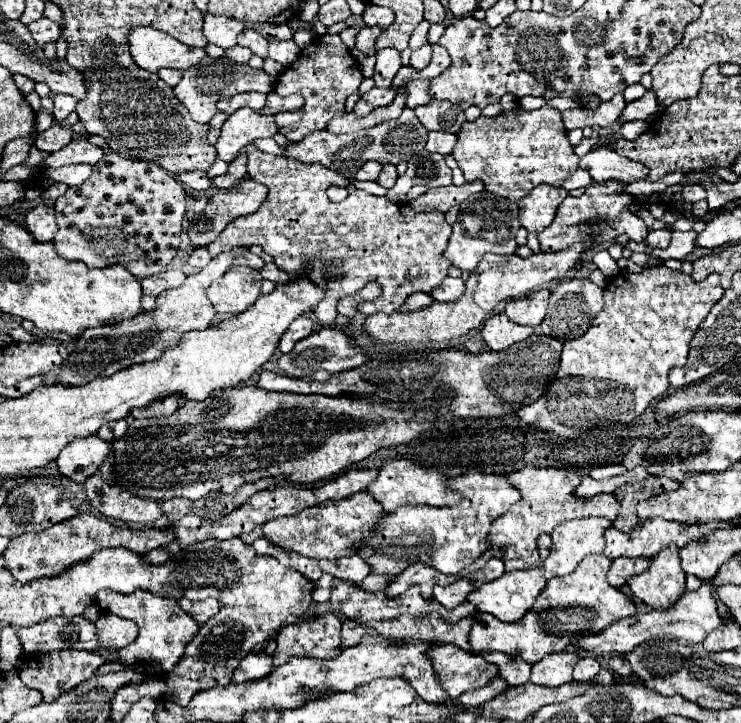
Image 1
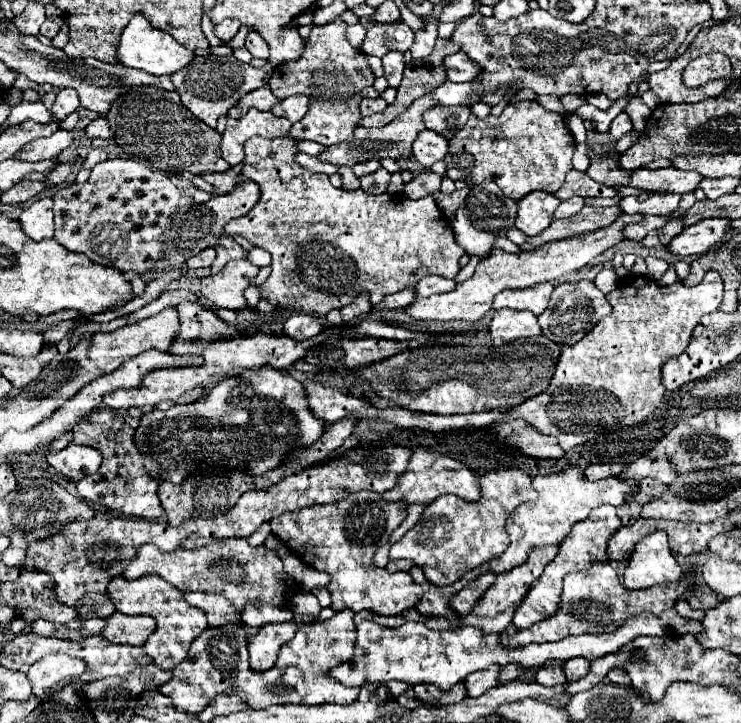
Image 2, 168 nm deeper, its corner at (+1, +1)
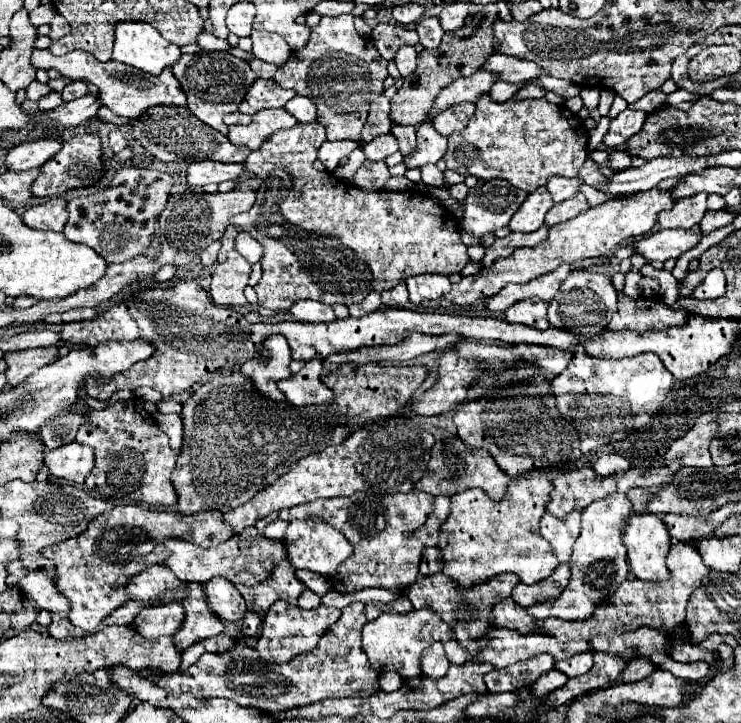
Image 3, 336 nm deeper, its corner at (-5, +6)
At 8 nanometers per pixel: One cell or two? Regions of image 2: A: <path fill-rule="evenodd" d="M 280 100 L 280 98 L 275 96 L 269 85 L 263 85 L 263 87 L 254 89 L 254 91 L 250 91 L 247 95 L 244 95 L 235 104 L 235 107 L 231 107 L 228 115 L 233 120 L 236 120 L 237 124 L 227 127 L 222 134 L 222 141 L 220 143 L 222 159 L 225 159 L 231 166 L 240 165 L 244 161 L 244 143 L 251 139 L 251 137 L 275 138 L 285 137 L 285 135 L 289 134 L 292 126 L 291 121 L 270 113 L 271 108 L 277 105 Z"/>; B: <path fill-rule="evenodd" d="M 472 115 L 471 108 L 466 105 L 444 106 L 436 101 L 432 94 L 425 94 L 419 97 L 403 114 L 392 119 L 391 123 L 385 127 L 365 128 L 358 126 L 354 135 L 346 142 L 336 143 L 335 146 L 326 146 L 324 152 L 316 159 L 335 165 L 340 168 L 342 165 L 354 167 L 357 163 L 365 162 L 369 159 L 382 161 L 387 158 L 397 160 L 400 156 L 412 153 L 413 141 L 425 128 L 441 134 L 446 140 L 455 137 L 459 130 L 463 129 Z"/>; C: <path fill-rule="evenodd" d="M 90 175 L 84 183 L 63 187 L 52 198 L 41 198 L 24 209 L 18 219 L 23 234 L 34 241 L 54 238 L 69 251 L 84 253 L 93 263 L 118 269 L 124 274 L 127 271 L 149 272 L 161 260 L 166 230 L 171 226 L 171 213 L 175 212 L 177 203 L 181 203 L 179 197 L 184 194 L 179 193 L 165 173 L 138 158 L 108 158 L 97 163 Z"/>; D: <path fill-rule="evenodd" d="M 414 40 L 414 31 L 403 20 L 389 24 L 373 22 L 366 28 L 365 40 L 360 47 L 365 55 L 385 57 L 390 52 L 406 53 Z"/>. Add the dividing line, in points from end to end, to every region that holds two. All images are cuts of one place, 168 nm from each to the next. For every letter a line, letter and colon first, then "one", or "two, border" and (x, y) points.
A: two, border (269, 112), (251, 108), (236, 120)
B: two, border (440, 104), (428, 108), (422, 114), (425, 127)
C: two, border (52, 197), (53, 217), (54, 237)
D: one

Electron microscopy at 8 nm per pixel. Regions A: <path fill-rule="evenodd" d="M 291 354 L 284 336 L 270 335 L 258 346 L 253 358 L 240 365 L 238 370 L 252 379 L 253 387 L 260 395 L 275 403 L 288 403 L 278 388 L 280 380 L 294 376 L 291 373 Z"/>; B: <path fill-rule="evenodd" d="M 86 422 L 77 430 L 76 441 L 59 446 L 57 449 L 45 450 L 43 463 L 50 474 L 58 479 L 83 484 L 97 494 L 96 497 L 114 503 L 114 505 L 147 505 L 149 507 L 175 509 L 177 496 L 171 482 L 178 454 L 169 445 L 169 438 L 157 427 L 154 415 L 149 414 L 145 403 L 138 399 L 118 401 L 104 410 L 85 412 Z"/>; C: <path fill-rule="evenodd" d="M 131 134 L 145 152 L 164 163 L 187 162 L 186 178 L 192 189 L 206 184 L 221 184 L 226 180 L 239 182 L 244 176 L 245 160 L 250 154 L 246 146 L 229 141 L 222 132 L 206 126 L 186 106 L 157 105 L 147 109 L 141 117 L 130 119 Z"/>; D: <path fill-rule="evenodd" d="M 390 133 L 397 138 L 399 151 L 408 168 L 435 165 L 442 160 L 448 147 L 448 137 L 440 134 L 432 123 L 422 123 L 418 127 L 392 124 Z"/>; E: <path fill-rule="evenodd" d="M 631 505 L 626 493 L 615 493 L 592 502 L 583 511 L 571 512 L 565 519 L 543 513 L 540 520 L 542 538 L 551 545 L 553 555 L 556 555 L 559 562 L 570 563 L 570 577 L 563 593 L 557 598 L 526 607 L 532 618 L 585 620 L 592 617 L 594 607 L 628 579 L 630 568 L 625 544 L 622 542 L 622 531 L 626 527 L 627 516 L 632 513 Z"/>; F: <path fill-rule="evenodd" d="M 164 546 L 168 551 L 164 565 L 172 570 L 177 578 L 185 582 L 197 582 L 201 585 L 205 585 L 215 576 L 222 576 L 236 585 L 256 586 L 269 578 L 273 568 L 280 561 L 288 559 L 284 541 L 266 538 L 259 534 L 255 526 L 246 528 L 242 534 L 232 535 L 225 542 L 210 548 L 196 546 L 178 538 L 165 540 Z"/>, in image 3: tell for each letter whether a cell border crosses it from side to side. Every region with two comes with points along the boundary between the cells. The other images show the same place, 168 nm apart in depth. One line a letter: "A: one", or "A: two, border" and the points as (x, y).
A: one
B: two, border (75, 441), (90, 445), (95, 455), (94, 464), (86, 476), (85, 482)
C: two, border (243, 163), (201, 159), (199, 161), (191, 161), (188, 164)
D: two, border (416, 127), (416, 143), (413, 151), (404, 157)
E: two, border (581, 511), (579, 520), (580, 530), (573, 542), (569, 561)
F: one

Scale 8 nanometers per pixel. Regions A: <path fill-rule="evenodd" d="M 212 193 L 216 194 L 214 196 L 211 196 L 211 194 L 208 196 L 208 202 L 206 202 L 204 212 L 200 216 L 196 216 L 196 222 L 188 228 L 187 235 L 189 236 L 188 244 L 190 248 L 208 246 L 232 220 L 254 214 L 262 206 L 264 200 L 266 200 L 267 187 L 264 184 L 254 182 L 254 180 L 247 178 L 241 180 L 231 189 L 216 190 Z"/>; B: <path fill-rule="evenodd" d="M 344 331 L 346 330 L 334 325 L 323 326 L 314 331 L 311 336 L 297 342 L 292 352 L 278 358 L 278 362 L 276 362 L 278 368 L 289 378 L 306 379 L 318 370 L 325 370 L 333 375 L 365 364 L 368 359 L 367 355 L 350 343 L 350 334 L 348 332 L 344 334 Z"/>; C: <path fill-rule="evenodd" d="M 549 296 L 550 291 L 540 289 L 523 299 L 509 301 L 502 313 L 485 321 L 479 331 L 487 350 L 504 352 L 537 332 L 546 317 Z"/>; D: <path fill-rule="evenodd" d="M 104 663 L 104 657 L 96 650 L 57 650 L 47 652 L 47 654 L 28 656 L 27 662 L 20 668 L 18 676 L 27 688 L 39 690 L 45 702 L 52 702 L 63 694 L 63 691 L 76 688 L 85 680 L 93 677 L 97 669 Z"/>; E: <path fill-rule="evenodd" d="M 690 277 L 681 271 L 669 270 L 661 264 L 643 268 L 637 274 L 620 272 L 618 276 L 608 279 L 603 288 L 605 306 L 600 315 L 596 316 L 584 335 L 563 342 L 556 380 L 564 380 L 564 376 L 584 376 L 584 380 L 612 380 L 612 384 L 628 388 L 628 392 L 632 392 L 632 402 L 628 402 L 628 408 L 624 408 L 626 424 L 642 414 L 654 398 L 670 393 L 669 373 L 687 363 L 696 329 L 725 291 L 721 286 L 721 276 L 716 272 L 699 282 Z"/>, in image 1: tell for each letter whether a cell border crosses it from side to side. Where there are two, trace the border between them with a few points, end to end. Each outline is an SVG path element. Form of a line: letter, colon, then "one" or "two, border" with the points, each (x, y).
A: one
B: one
C: two, border (503, 311), (514, 323), (531, 326), (536, 330)
D: one
E: one

